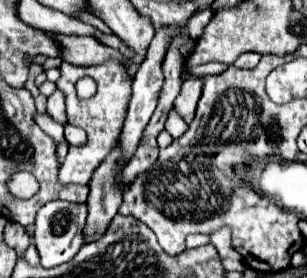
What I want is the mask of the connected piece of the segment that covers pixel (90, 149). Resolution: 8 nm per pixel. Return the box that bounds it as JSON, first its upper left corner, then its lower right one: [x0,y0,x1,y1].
[55,60,133,184]

